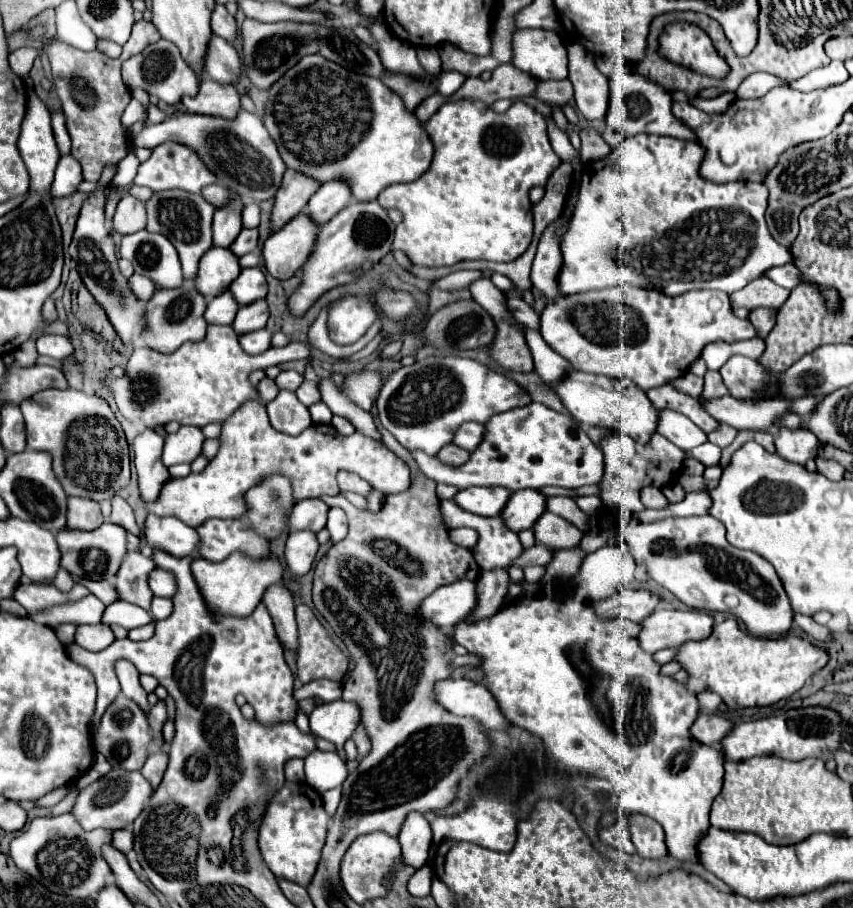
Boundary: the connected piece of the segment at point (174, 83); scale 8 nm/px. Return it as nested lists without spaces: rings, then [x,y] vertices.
[[[159,39],[157,43],[149,45],[145,51],[141,51],[139,55],[127,59],[123,63],[123,81],[127,87],[141,87],[147,93],[157,95],[157,99],[173,105],[177,101],[181,101],[183,95],[195,95],[201,83],[201,75],[199,71],[195,71],[179,53],[177,45],[173,45],[171,41]]]

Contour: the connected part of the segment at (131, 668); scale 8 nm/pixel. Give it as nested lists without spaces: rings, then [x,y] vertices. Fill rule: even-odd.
[[[119,659],[117,661],[117,679],[121,683],[121,691],[131,697],[145,713],[149,711],[149,705],[147,705],[147,693],[143,691],[143,687],[139,685],[139,671],[135,669],[135,665],[131,665],[127,659]]]

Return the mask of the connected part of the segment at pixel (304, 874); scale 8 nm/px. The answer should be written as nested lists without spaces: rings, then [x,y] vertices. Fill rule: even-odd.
[[[285,781],[285,785],[269,801],[259,823],[259,851],[277,879],[295,881],[303,887],[309,885],[321,859],[329,819],[331,817],[323,809],[321,795],[315,793],[315,789],[305,783]]]

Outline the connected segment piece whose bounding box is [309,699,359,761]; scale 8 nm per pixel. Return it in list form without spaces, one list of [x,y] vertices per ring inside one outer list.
[[[343,699],[321,703],[311,711],[309,725],[317,737],[335,743],[339,756],[347,761],[344,744],[359,725],[359,705]]]

